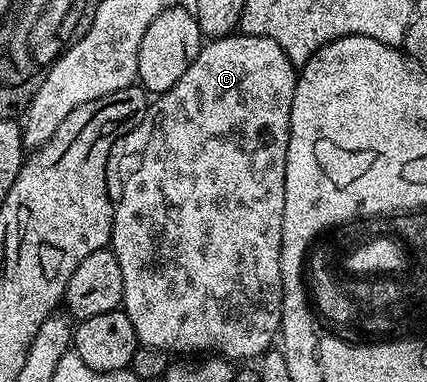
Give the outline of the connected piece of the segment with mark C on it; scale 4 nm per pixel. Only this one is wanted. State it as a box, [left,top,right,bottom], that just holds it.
[110,34,297,362]

